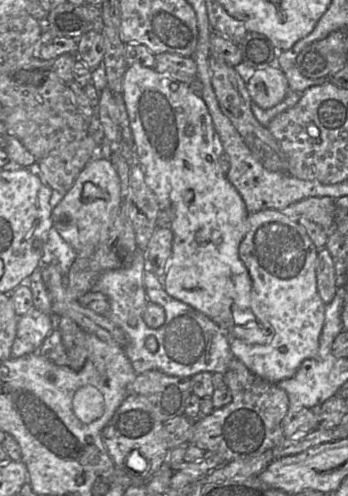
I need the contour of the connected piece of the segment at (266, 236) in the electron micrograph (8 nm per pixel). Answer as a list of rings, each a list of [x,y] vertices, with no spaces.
[[[264,209],[248,215],[248,230],[239,245],[239,257],[266,308],[274,336],[269,344],[247,344],[235,337],[229,337],[229,344],[234,357],[270,383],[293,377],[304,360],[318,354],[326,304],[317,290],[317,253],[318,248],[305,229],[288,211]]]

